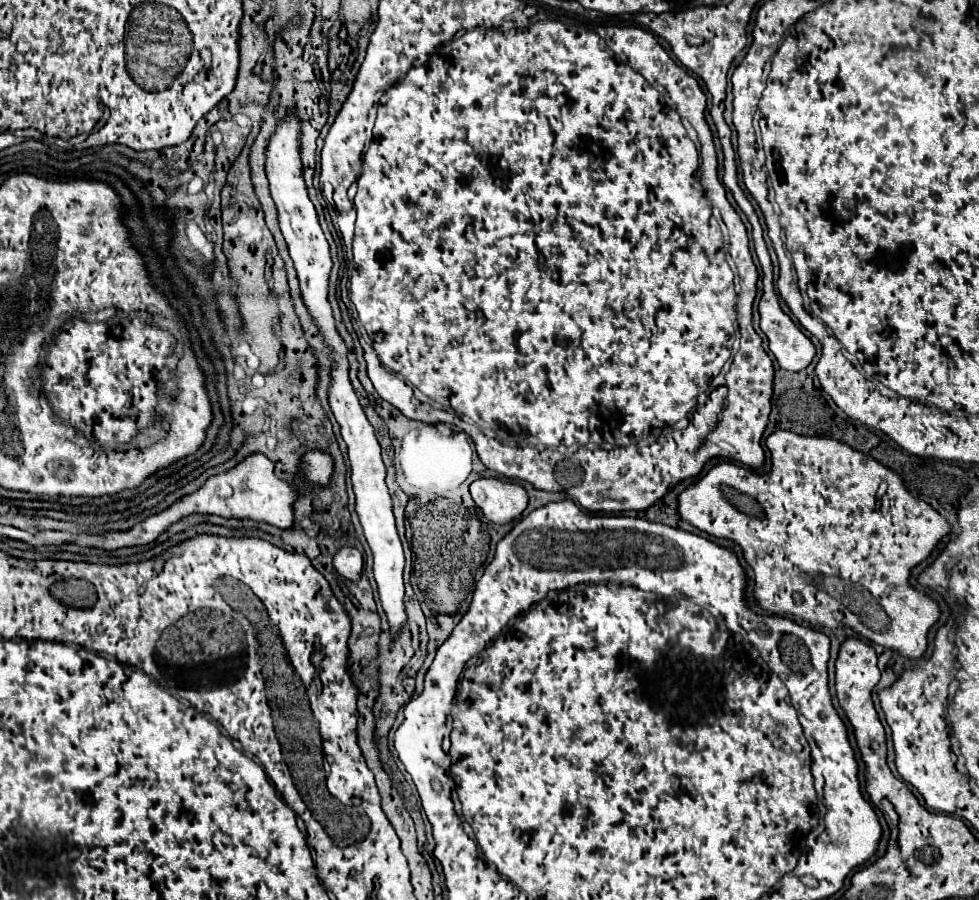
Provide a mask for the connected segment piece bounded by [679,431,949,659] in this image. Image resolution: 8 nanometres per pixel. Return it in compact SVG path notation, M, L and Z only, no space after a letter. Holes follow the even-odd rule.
M775 431L773 435L767 437L765 445L771 453L773 465L771 473L759 475L759 473L755 473L751 469L745 469L741 465L735 465L735 463L719 463L713 469L709 469L695 485L687 487L679 495L679 513L681 513L681 517L685 521L689 521L691 525L695 525L697 529L709 533L709 535L733 539L737 545L741 545L745 561L751 565L751 569L755 573L755 597L761 603L761 607L767 609L769 613L775 613L775 615L795 615L795 617L801 617L805 621L829 627L829 629L845 625L845 627L855 629L859 635L863 635L865 639L869 639L869 641L873 641L877 645L895 649L897 653L901 653L905 657L919 659L925 653L925 649L927 649L927 631L939 619L939 607L927 595L915 591L909 585L909 573L911 573L911 569L917 563L927 559L929 553L933 551L933 547L937 545L937 541L945 533L949 533L949 523L935 509L931 509L931 505L927 505L925 501L919 501L913 495L909 495L907 489L903 487L901 477L897 473L893 473L891 469L883 467L875 459L871 459L871 457L851 449L845 443L833 441L829 437L803 437L803 435L797 435L797 433L791 433L791 431ZM883 481L887 485L885 495L877 495L877 487ZM871 603L877 603L883 611L863 611L863 607L869 607Z

